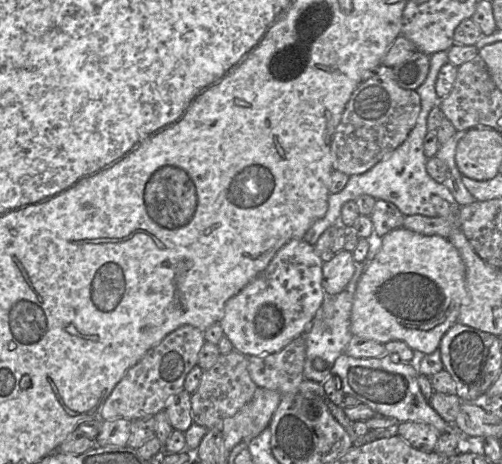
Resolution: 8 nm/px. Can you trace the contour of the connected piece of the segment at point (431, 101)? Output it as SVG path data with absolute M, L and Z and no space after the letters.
M446 51L434 53L430 56L429 72L424 83L416 89L421 99L421 111L414 128L409 133L406 140L397 147L386 158L378 162L370 170L362 174L349 176L349 180L344 189L338 193L329 195L328 210L326 215L313 223L305 233L305 242L315 245L319 237L330 226L340 224L341 209L347 201L355 201L361 195L370 195L376 200L384 200L394 204L404 216L424 215L427 217L438 217L433 205L429 200L432 195L440 196L450 205L457 204L455 198L444 184L434 181L426 171L428 158L424 154L424 138L427 134L427 117L430 111L439 104L435 90L438 73L443 65L448 63Z

